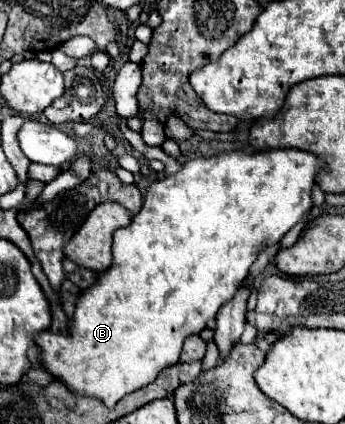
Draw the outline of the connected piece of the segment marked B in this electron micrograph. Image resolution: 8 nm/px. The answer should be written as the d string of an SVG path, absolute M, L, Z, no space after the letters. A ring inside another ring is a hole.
M275 148L275 150L263 150L263 152L245 152L245 150L229 150L229 152L221 152L215 154L211 158L193 158L189 162L183 164L183 168L165 178L165 180L155 180L145 196L143 208L141 212L133 218L133 222L121 230L115 232L113 236L113 264L107 272L99 274L97 284L93 284L91 288L83 290L81 298L77 300L77 310L73 320L69 322L69 330L71 330L71 338L63 336L63 334L53 334L49 330L41 332L35 336L37 346L41 346L43 350L43 366L57 376L59 380L63 380L71 390L75 390L77 394L87 394L87 396L95 396L101 398L109 408L115 406L125 394L131 394L133 390L139 390L141 386L147 386L149 382L153 382L157 378L157 374L179 362L179 354L181 354L181 344L187 336L191 334L199 334L209 320L215 318L215 314L219 312L219 308L233 298L233 294L237 294L241 282L245 280L251 264L257 260L259 252L263 252L267 246L279 244L281 238L299 222L305 220L305 216L311 212L313 208L313 198L311 198L311 190L315 186L315 178L317 174L325 168L325 162L321 158L317 158L311 152L299 150L299 148Z

